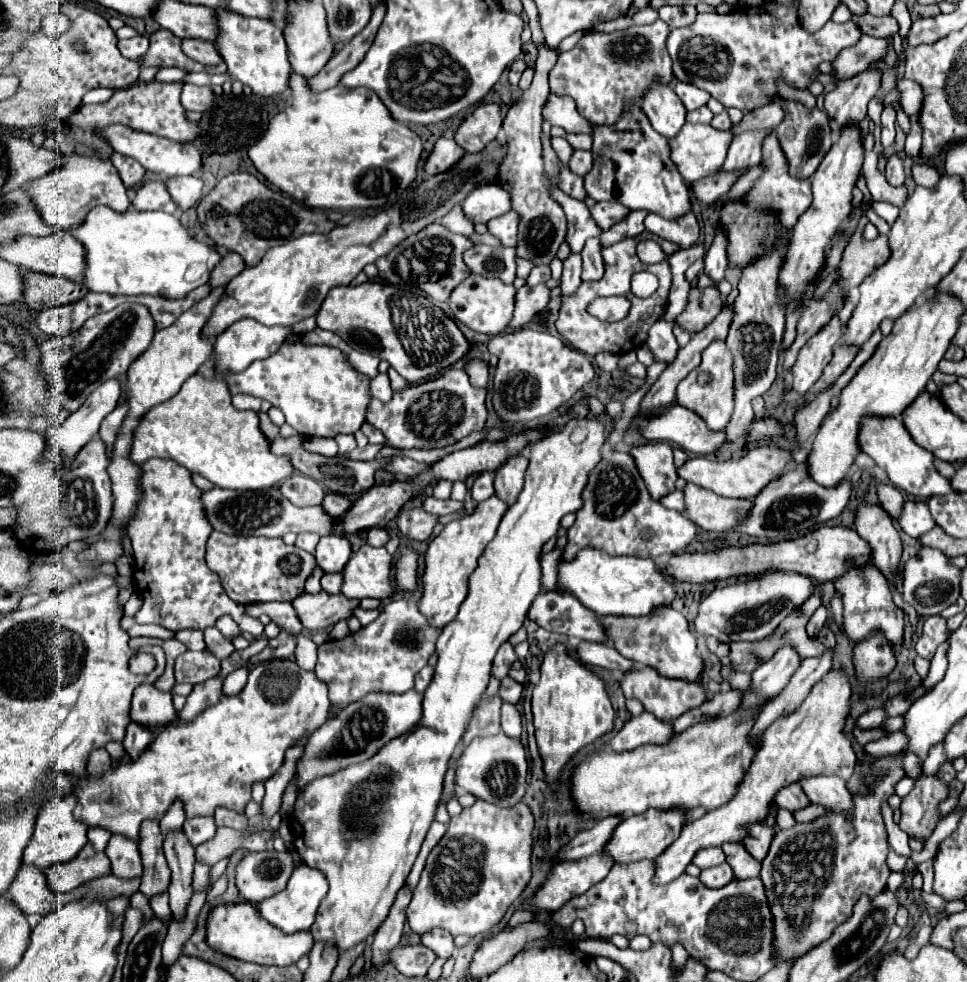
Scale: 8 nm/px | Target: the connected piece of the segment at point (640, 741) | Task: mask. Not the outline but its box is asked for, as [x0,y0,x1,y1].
[608,712,672,752]

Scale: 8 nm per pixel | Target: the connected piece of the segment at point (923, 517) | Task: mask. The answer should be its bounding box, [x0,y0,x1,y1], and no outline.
[898,500,936,538]

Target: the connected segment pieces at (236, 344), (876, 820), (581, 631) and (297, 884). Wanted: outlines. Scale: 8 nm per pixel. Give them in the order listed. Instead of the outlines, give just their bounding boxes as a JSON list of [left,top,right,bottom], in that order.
[[214,318,290,380],[760,754,904,964],[528,592,612,644],[258,866,328,934]]

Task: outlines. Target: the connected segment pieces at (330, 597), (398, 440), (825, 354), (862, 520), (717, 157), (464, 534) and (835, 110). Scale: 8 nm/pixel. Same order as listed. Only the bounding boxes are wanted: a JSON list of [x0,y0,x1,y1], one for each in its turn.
[[292,590,358,630],[366,366,486,450],[792,314,842,396],[854,502,902,584],[668,122,732,184],[420,494,508,628],[824,68,882,130]]

